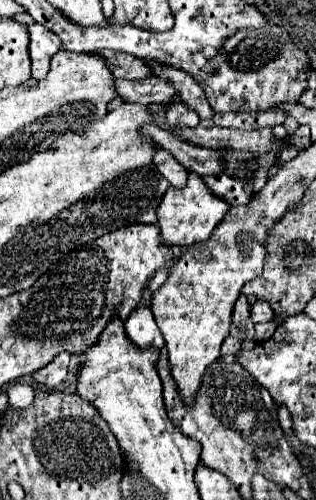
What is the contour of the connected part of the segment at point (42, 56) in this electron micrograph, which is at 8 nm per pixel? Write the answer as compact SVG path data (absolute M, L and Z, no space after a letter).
M33 22L27 26L29 32L29 56L31 56L31 74L35 80L41 80L49 72L51 58L61 50L59 36L47 26Z

